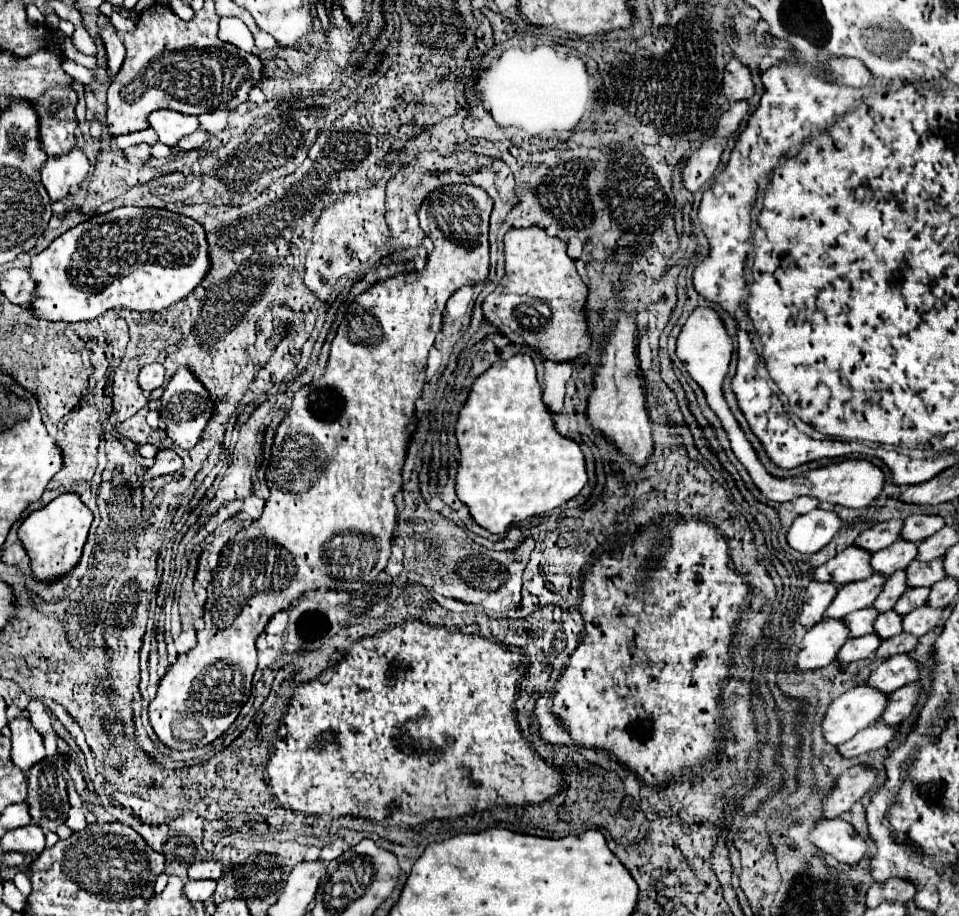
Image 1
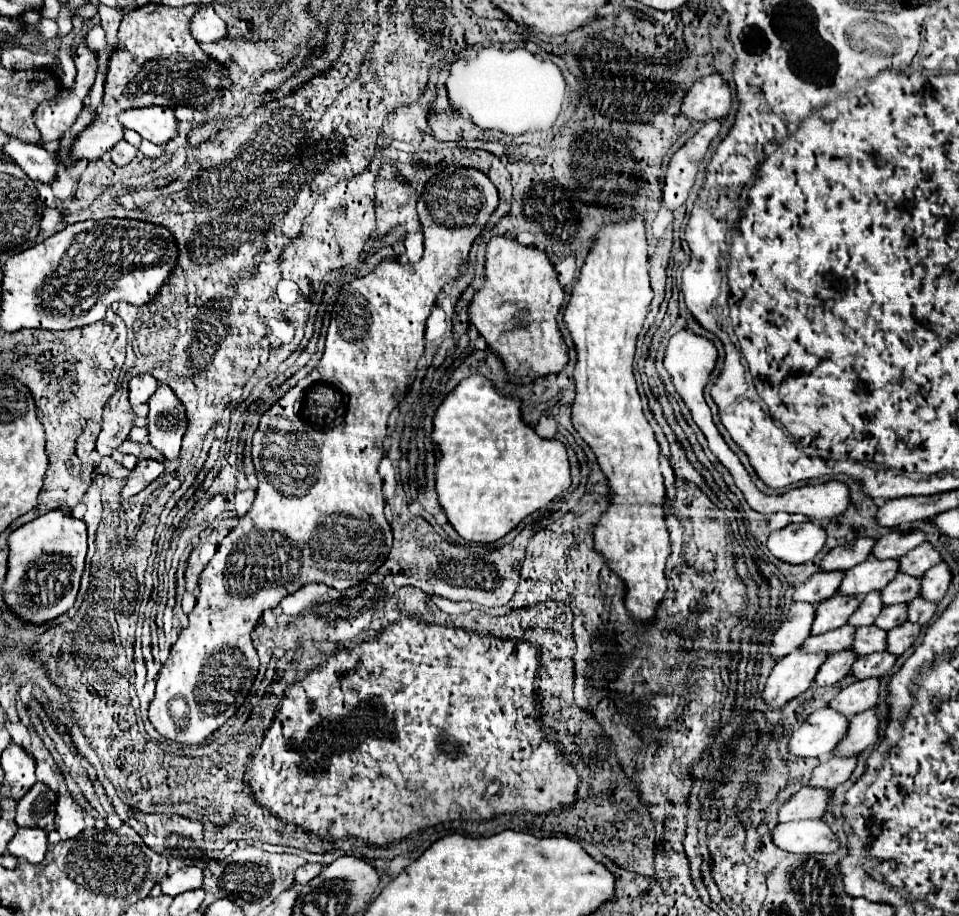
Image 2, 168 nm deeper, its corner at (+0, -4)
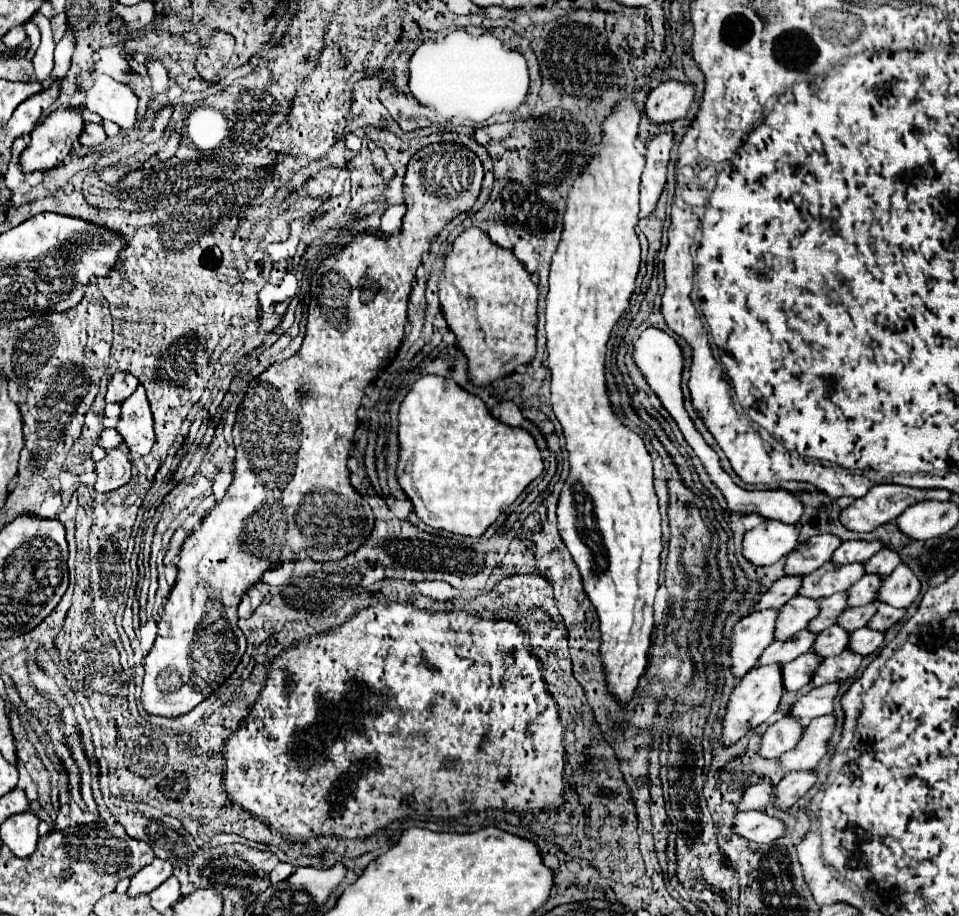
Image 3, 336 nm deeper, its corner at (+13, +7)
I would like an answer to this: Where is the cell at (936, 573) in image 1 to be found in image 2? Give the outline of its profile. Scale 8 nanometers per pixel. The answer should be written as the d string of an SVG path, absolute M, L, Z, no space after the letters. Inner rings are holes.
M898 572L894 582L890 582L890 586L886 586L882 590L882 602L884 602L884 606L912 602L920 594L920 588L922 588L922 578Z

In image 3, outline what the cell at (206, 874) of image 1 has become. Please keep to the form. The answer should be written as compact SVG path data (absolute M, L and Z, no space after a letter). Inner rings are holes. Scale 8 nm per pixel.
M155 859L151 865L143 867L137 875L131 877L131 885L127 889L127 895L137 897L137 895L143 895L143 893L151 893L171 875L173 875L171 863L163 861L163 859Z

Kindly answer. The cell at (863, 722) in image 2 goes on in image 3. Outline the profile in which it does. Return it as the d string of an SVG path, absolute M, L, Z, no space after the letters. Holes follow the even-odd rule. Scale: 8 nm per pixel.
M825 715L823 719L813 719L813 723L807 725L801 741L791 751L783 753L777 759L783 773L813 769L827 753L833 727L835 727L833 715Z

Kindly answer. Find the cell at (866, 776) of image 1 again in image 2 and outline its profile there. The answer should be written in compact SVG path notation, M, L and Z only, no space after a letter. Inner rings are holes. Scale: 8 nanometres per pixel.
M804 786L800 792L796 792L778 814L778 822L790 822L790 820L820 820L826 816L830 802L832 802L834 790L828 788L810 788Z

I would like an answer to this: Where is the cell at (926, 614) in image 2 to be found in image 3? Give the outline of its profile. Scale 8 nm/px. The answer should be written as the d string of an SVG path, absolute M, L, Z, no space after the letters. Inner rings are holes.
M879 603L877 605L877 613L871 617L871 621L867 623L867 627L873 629L873 631L887 631L897 621L901 621L903 615L905 615L905 611L897 611L895 607L889 607L885 603Z

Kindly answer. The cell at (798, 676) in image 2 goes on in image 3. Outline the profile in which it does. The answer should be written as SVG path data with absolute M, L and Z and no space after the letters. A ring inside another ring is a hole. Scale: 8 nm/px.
M769 665L769 667L755 667L753 671L749 671L733 689L729 701L727 701L727 711L723 715L723 731L721 731L721 745L731 747L735 745L747 731L759 727L761 723L765 723L779 705L779 699L783 695L781 689L781 665Z

